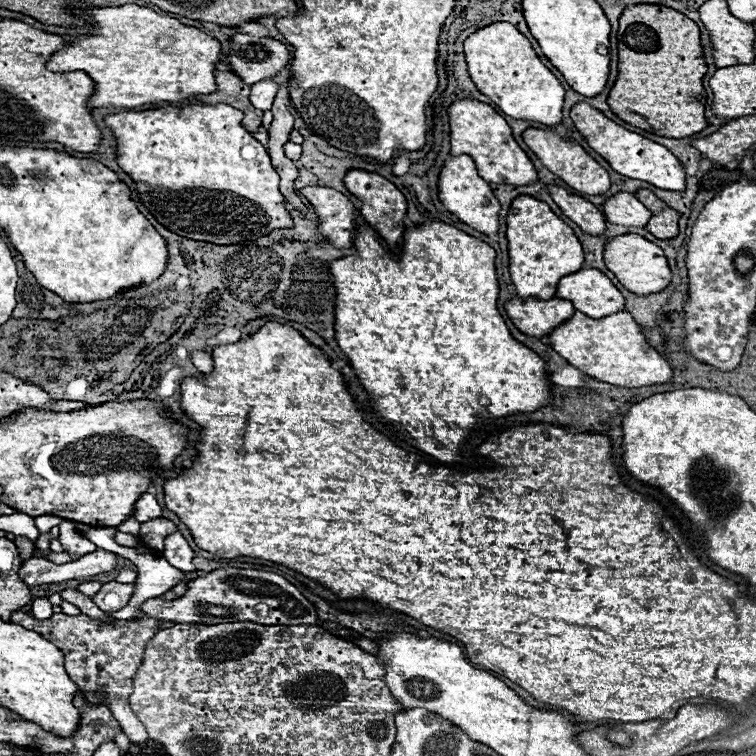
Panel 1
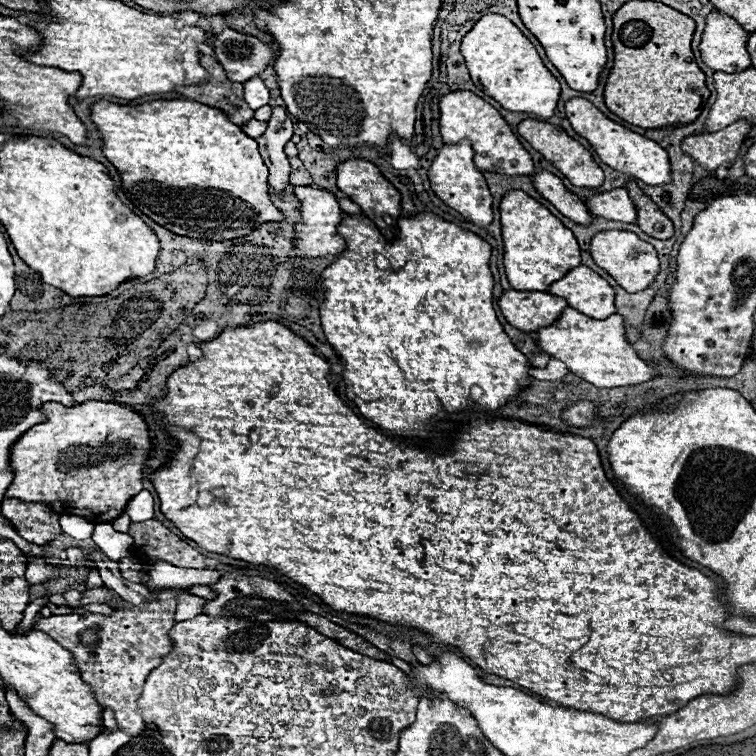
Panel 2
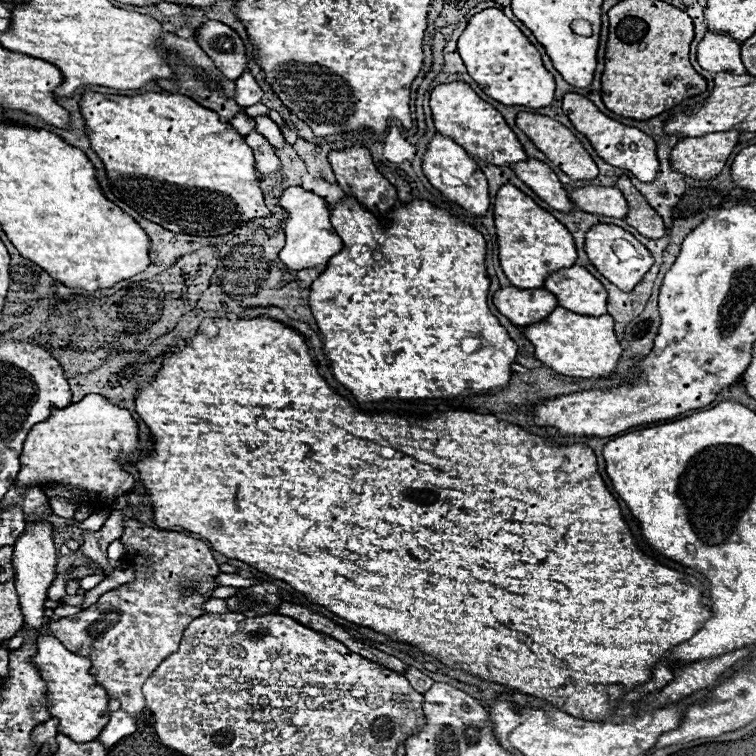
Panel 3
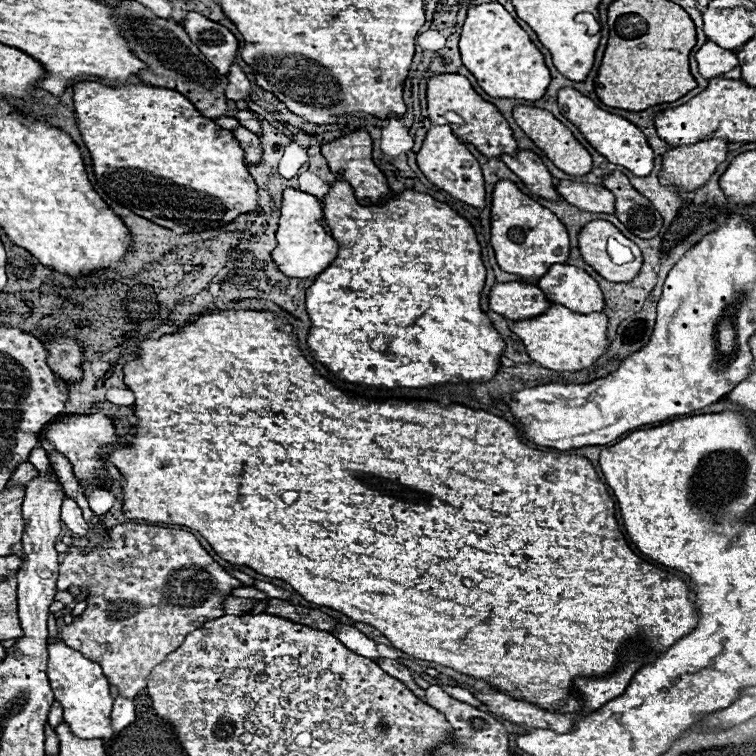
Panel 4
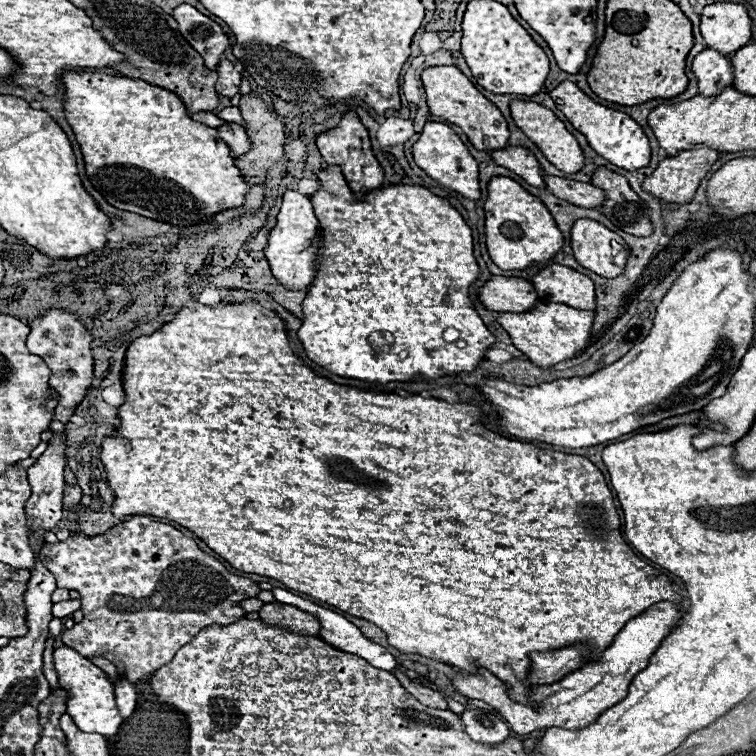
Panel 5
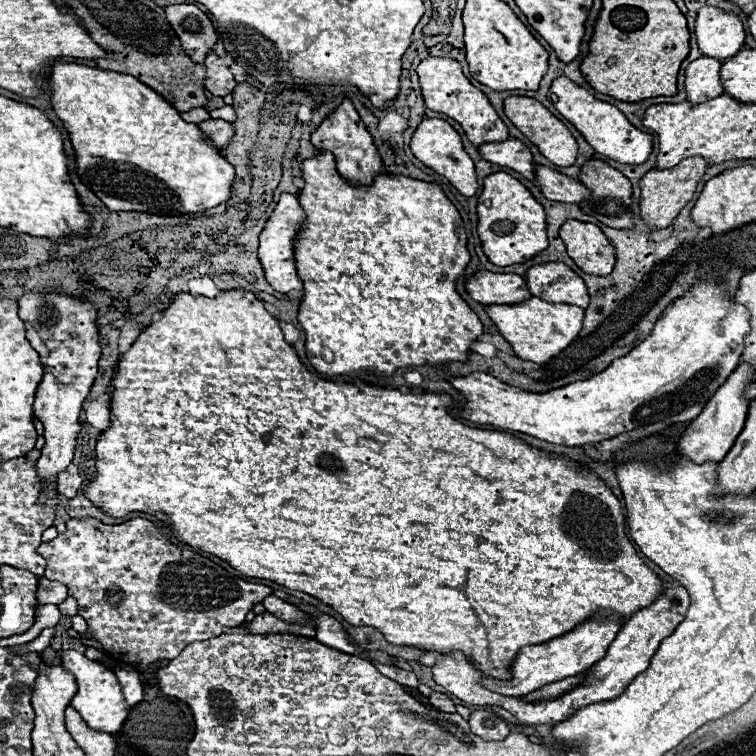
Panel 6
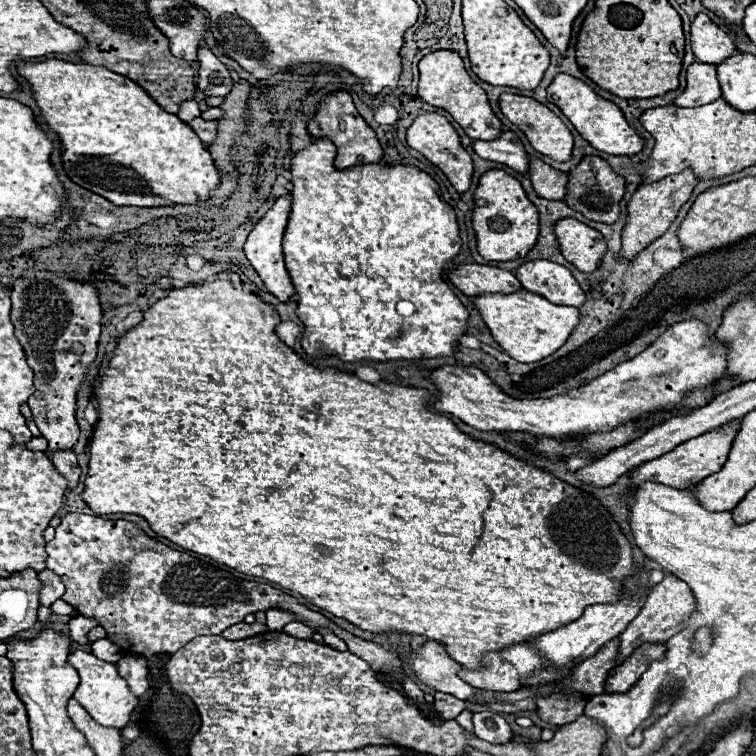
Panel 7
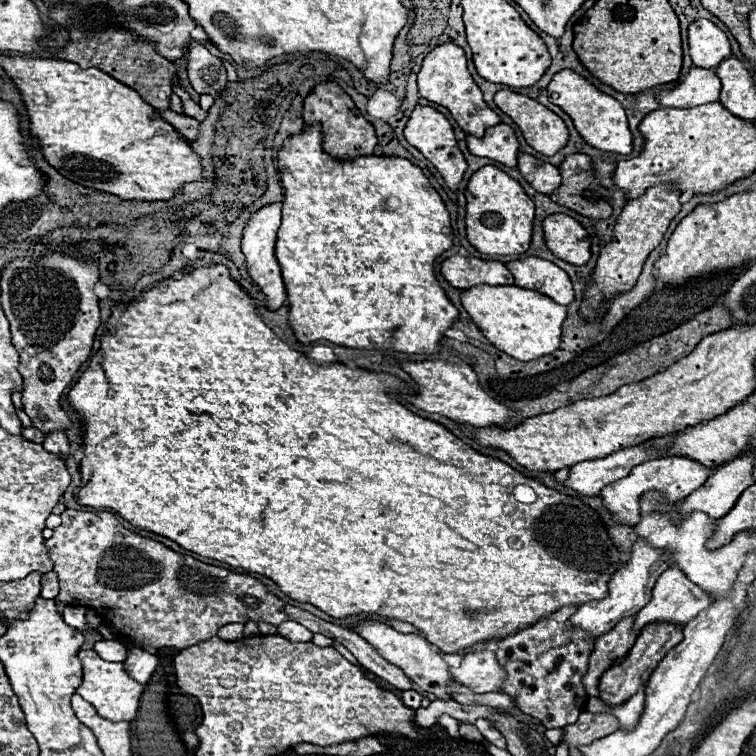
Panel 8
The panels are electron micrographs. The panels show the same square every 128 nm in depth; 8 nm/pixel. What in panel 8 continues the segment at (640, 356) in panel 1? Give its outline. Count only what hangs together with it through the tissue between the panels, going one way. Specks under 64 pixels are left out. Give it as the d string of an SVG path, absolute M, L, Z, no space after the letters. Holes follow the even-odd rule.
M478 284L464 290L460 294L460 302L490 344L516 360L536 360L552 354L560 346L560 326L566 318L566 306L556 304L552 298L540 292L522 290L518 286Z

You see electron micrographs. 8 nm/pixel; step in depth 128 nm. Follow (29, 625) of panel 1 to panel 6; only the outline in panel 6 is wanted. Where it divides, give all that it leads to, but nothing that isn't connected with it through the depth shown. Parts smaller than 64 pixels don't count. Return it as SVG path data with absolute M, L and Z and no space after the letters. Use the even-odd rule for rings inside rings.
M70 518L66 522L66 532L44 542L38 552L46 556L48 562L44 576L66 584L68 594L76 598L78 614L92 630L92 636L86 640L100 642L106 654L134 666L146 666L164 658L172 660L186 644L220 636L224 628L240 626L256 604L272 596L272 588L234 578L212 560L170 544L158 526L144 518L132 518L114 526L102 524L96 518Z

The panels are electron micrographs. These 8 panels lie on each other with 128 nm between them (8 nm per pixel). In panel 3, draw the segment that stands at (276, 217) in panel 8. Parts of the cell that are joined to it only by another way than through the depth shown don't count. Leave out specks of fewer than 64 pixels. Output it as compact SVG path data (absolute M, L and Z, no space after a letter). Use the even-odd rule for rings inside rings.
M290 186L286 188L280 198L280 208L288 214L286 220L282 220L282 230L286 236L286 244L280 250L280 260L290 270L306 270L306 268L318 268L326 266L328 260L342 250L342 240L336 236L332 224L330 224L330 208L324 198L300 188Z

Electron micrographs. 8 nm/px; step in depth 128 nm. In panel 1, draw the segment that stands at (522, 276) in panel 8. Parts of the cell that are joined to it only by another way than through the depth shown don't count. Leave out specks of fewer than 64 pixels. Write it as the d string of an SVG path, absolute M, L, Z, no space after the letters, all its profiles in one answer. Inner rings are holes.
M582 268L558 282L556 296L570 300L576 310L590 318L604 318L624 310L624 296L596 268Z

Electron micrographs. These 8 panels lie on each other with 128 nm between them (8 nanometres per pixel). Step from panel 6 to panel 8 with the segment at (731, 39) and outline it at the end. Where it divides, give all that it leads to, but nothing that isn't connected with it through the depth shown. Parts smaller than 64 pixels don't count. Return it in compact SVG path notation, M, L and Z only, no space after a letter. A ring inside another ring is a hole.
M706 18L694 20L688 26L688 46L696 68L716 68L730 56L730 42L726 34Z

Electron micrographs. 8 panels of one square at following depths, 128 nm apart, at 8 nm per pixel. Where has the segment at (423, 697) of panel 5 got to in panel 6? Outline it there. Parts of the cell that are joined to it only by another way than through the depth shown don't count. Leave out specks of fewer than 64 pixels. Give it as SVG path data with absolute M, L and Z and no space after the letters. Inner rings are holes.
M434 692L434 694L430 696L430 704L432 704L434 708L438 708L440 712L448 712L448 714L452 714L452 712L454 712L454 702L452 702L446 694Z

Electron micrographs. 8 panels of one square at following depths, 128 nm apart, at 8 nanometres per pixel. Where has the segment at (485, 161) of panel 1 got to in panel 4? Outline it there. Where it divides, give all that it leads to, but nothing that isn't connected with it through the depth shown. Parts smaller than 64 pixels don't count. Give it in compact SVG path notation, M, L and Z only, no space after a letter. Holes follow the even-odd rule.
M438 74L438 76L432 76L428 80L426 100L428 100L428 116L430 116L430 120L432 120L434 126L450 124L446 120L446 112L456 112L458 116L462 116L464 124L462 126L450 124L452 132L460 140L466 140L466 142L474 144L484 156L498 158L502 154L510 154L510 156L516 154L516 150L518 150L516 148L516 140L512 136L512 130L510 130L506 118L498 112L498 108L494 104L482 100L476 94L476 90L472 88L472 84L468 82L466 76L462 76L462 74Z

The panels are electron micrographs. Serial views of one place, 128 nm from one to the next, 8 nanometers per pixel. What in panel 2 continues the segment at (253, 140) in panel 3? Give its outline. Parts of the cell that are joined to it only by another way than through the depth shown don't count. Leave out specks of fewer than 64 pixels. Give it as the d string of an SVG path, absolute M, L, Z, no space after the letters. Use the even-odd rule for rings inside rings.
M276 108L272 112L272 118L268 120L268 130L256 138L258 150L262 154L264 164L268 166L268 184L276 192L284 192L290 176L290 164L288 156L284 154L284 144L292 138L292 118L284 108Z

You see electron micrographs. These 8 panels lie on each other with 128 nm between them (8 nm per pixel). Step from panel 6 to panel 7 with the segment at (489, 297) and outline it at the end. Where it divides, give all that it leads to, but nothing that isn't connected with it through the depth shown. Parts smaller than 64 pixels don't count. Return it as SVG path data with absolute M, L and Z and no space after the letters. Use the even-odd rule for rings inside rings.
M460 264L448 272L450 282L468 296L478 296L484 292L502 292L512 294L522 290L518 278L502 268L496 266L482 266L482 264Z

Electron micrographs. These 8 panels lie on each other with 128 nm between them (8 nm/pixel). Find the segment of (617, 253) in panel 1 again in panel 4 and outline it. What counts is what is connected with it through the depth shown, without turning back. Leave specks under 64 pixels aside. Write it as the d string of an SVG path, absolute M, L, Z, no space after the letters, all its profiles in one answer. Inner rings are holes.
M592 220L588 222L578 234L578 250L586 264L590 264L602 278L610 282L630 282L642 266L642 252L640 248L630 242L626 236L620 234L616 226L606 220ZM616 238L620 244L628 246L634 254L634 260L622 266L616 266L606 250L606 240Z

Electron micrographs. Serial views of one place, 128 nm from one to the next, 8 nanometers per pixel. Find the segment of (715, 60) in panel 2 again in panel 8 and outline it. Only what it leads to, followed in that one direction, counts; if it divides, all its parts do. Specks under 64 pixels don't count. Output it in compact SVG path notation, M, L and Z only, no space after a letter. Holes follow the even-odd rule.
M692 68L688 76L672 90L656 92L658 104L670 108L694 108L718 102L718 96L720 96L720 80L712 70L704 68Z

